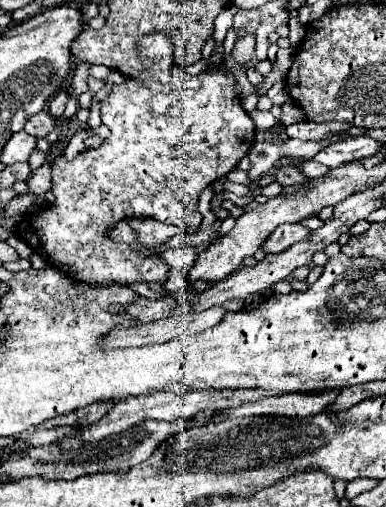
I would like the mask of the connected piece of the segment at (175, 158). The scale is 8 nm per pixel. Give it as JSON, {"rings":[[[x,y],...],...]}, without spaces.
{"rings":[[[158,32],[158,34],[146,34],[140,42],[140,54],[142,58],[146,60],[146,72],[142,74],[144,76],[144,84],[138,84],[134,80],[126,80],[122,82],[120,86],[114,86],[112,88],[112,94],[102,100],[102,122],[110,128],[110,136],[98,146],[98,148],[90,148],[90,150],[84,150],[80,152],[74,160],[66,160],[66,156],[58,156],[54,162],[52,162],[52,194],[54,194],[54,204],[50,206],[44,206],[42,210],[38,212],[32,212],[28,214],[18,226],[16,226],[16,234],[24,240],[24,242],[30,242],[30,246],[34,246],[32,250],[38,252],[48,264],[56,266],[66,278],[70,278],[74,284],[90,284],[90,286],[114,286],[114,284],[134,284],[134,282],[160,282],[164,284],[168,280],[168,264],[158,256],[158,254],[152,254],[152,256],[144,256],[140,252],[136,252],[134,248],[130,248],[128,244],[122,244],[122,242],[116,242],[112,240],[110,236],[110,230],[120,222],[120,220],[130,220],[130,218],[154,218],[162,224],[172,224],[172,226],[180,226],[180,228],[186,228],[186,226],[198,226],[202,222],[202,214],[198,212],[198,196],[200,192],[212,184],[214,180],[226,176],[230,170],[236,168],[236,164],[248,154],[252,142],[254,142],[254,122],[250,120],[250,116],[244,112],[242,104],[240,104],[240,96],[236,94],[236,82],[232,78],[232,74],[228,74],[224,68],[214,68],[214,70],[206,70],[198,76],[182,76],[182,68],[178,64],[174,64],[174,54],[172,54],[172,40],[164,34],[164,32]]]}

